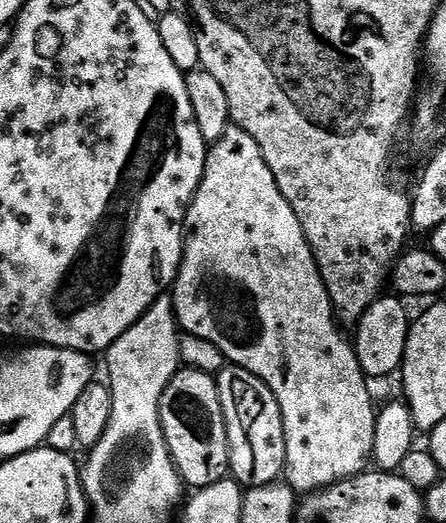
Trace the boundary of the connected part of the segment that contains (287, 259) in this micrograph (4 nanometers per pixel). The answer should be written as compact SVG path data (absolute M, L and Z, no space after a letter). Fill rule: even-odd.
M229 127L222 135L222 139L211 142L208 158L204 164L204 177L200 181L200 186L196 189L196 194L192 196L192 204L188 207L188 219L186 222L186 232L184 234L184 257L180 260L180 272L176 274L174 284L170 289L170 300L174 311L176 312L176 324L189 337L197 337L198 339L206 339L210 343L214 343L214 347L218 347L218 351L222 351L222 355L231 364L242 367L246 371L250 371L254 375L258 375L258 379L262 379L262 383L266 383L266 387L270 387L270 391L274 391L274 395L278 399L278 407L282 411L282 423L284 424L284 434L286 435L286 481L291 485L297 494L313 493L316 489L325 489L327 485L333 485L339 481L344 481L347 477L356 477L360 473L365 472L369 468L372 448L374 447L374 427L376 426L377 406L372 406L372 393L368 390L370 385L369 378L365 377L362 367L356 358L356 351L351 340L348 341L343 337L341 326L338 324L336 314L332 312L332 304L330 303L330 295L326 291L326 287L322 283L322 275L316 266L314 255L310 251L310 247L306 243L306 235L302 231L302 223L298 223L298 215L294 215L294 207L290 207L290 203L286 203L286 199L282 195L282 191L278 191L278 183L274 179L274 171L270 171L270 167L266 167L266 159L262 159L262 151L258 147L258 143L254 143L254 139L250 139L250 135L246 135L246 131Z

